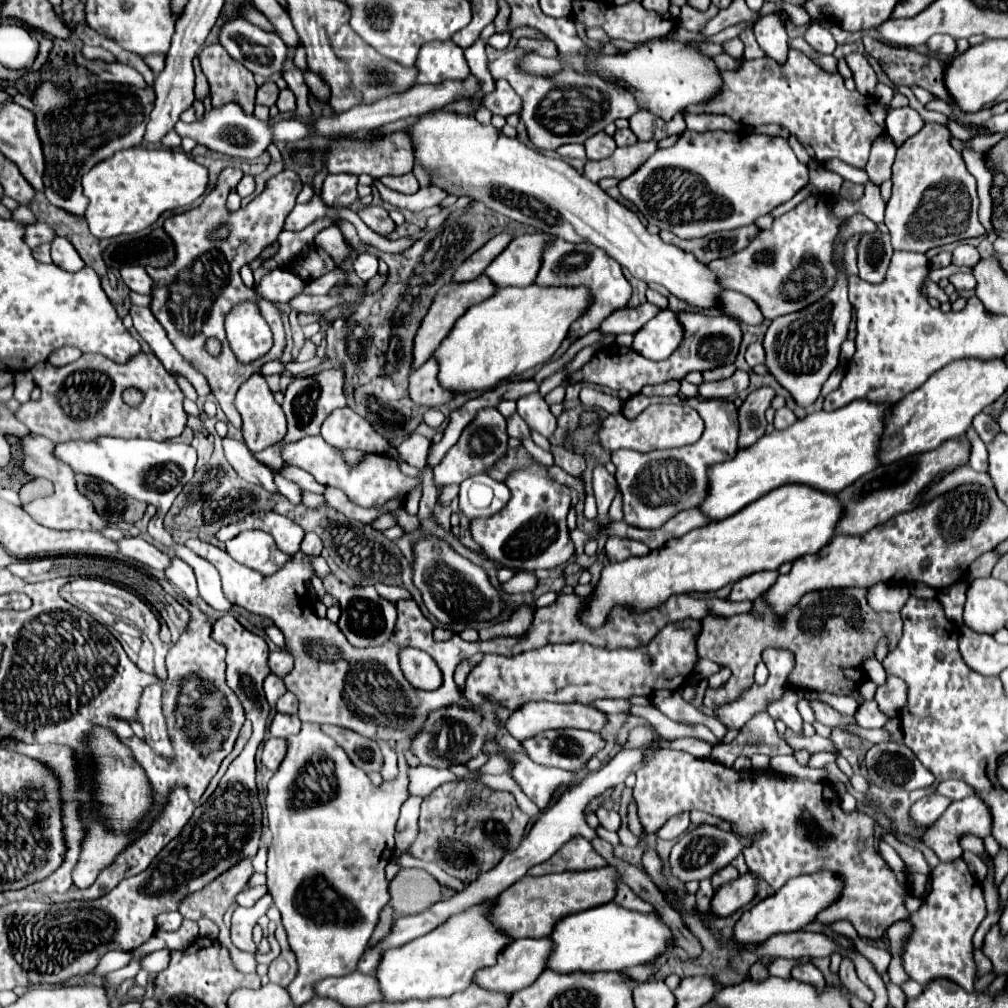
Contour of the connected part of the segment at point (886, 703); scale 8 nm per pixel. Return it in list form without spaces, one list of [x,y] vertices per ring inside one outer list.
[[[886,676],[886,682],[876,690],[876,702],[880,710],[886,712],[890,718],[900,714],[906,696],[908,696],[908,686],[904,686],[904,682],[900,682],[900,678],[896,676]]]

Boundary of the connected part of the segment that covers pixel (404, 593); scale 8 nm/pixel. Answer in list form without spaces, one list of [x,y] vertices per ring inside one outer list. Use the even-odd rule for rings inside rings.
[[[378,584],[376,590],[378,590],[378,594],[382,598],[388,598],[388,602],[398,602],[402,598],[412,598],[412,594],[406,588],[400,588],[400,586],[384,586],[384,584]]]

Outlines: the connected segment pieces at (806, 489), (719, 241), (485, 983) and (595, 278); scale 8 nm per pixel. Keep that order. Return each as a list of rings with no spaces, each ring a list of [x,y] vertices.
[[[780,486],[780,490],[764,494],[760,502],[752,502],[752,506],[746,506],[740,514],[714,520],[680,538],[672,538],[672,542],[650,550],[644,558],[608,564],[594,590],[588,594],[580,620],[592,628],[600,628],[616,606],[652,610],[652,606],[660,606],[660,602],[666,602],[674,594],[716,592],[754,572],[766,568],[778,570],[784,562],[794,562],[826,546],[834,536],[840,516],[842,506],[836,496],[812,490],[810,486]]]
[[[748,224],[748,226],[736,228],[736,230],[708,234],[704,238],[696,238],[696,240],[682,240],[682,238],[674,236],[672,232],[668,232],[668,230],[662,230],[660,236],[668,244],[690,250],[690,254],[694,254],[698,258],[698,262],[708,264],[708,262],[712,262],[716,258],[732,256],[734,252],[744,250],[748,246],[748,242],[752,242],[752,238],[756,238],[758,232],[760,232],[758,226]]]
[[[540,938],[540,940],[514,940],[498,954],[498,962],[494,966],[480,968],[474,974],[472,984],[480,986],[484,990],[494,990],[498,994],[518,992],[518,990],[530,986],[540,976],[540,972],[546,968],[546,958],[548,958],[550,950],[552,950],[552,942],[548,938]]]
[[[552,236],[542,254],[542,268],[534,280],[538,286],[588,286],[592,294],[592,302],[584,310],[584,314],[570,326],[568,338],[582,338],[594,328],[600,328],[600,324],[616,310],[622,310],[628,306],[632,298],[632,286],[622,274],[622,266],[606,256],[604,250],[592,246],[592,244],[572,244],[564,242],[556,236]]]

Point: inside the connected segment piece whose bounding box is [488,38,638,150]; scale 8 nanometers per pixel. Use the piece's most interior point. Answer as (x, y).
(568, 108)

